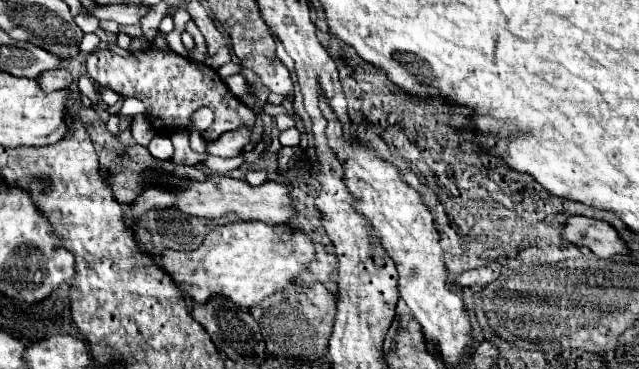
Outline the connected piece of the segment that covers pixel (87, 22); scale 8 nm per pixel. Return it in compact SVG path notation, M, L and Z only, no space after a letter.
M83 16L83 18L75 18L75 22L79 24L79 28L89 34L89 32L97 32L99 30L99 20L91 18L91 16Z

